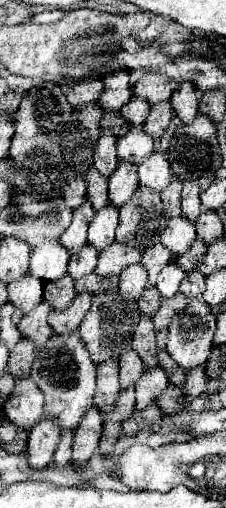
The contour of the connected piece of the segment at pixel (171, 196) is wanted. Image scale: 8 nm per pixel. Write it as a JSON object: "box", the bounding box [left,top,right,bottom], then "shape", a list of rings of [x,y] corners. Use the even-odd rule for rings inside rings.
{"box":[162,179,182,217],"shape":[[[172,179],[170,187],[166,187],[166,191],[162,191],[162,203],[164,203],[164,211],[166,211],[168,217],[182,215],[182,211],[180,211],[180,191],[182,191],[182,183],[178,179]]]}

